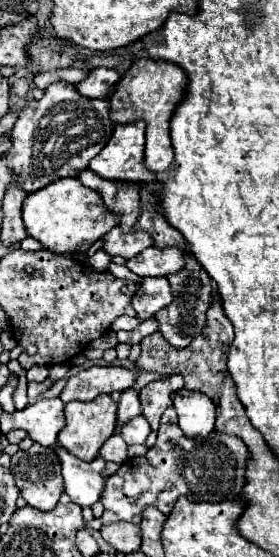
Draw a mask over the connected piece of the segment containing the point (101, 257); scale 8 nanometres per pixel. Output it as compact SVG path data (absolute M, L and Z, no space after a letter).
M98 250L94 256L88 258L88 264L90 264L94 270L104 272L104 270L108 268L108 264L110 264L110 256L108 256L104 250Z

